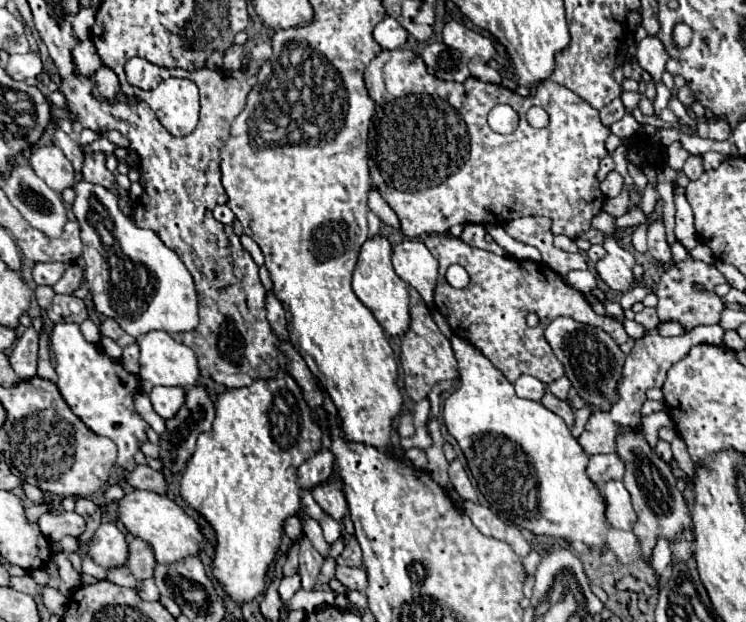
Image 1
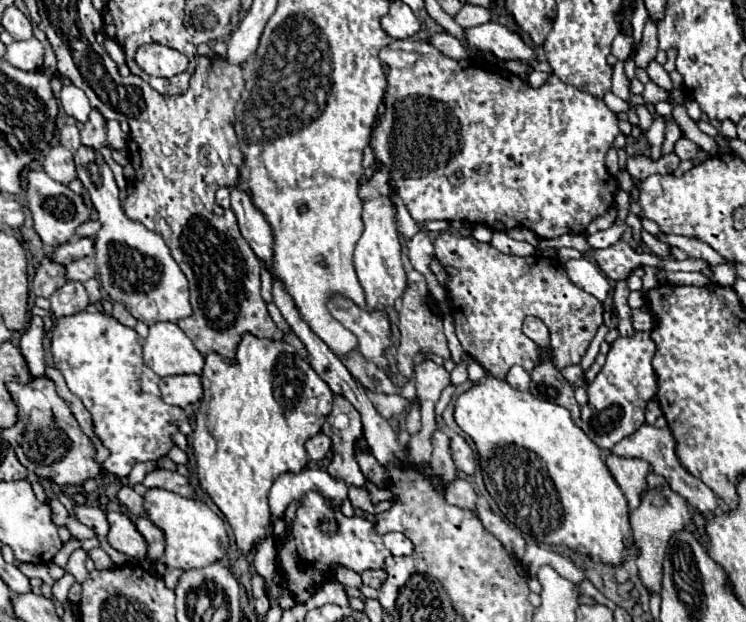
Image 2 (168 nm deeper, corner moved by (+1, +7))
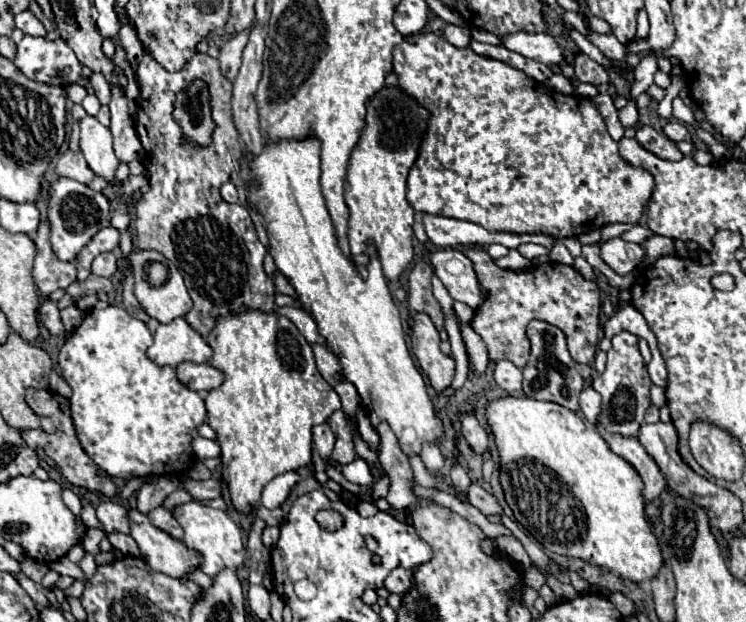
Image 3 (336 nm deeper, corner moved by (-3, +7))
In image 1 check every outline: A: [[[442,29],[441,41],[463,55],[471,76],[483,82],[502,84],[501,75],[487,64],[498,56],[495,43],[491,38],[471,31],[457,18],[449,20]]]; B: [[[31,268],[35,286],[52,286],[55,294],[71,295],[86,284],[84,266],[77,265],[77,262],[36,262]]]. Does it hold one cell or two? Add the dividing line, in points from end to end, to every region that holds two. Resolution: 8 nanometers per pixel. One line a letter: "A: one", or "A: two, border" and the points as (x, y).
A: one
B: two, border (72, 264), (64, 271), (60, 279), (51, 285)

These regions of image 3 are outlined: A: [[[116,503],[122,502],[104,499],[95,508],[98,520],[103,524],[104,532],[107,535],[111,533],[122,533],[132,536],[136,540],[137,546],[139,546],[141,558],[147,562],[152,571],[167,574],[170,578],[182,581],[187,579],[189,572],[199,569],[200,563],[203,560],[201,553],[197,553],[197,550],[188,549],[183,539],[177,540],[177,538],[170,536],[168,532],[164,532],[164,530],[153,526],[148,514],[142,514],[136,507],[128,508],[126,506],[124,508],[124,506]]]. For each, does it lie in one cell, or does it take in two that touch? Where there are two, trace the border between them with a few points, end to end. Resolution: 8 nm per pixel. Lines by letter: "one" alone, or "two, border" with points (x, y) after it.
A: two, border (129, 508), (127, 514), (129, 535)

